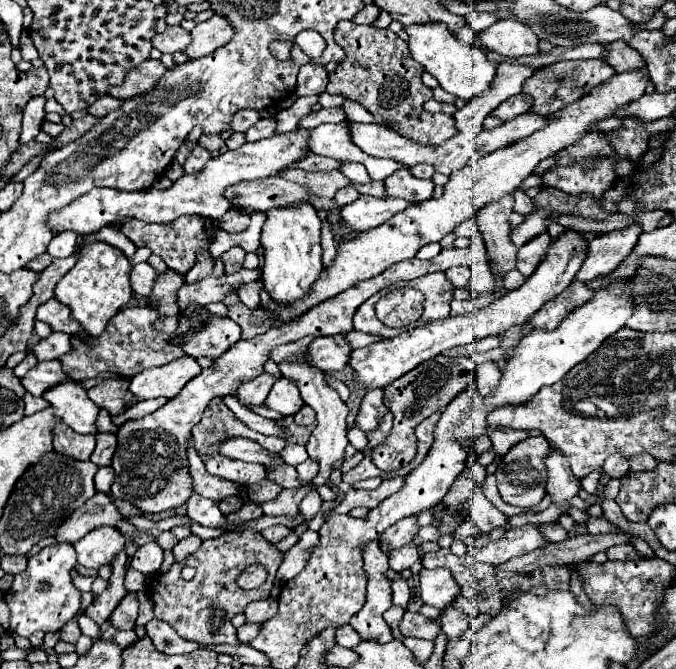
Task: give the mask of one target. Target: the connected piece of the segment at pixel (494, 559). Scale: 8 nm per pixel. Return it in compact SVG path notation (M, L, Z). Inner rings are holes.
M522 525L522 527L512 527L504 533L502 539L490 541L488 545L482 547L468 547L468 553L482 563L490 565L500 565L510 561L512 557L522 557L534 549L546 547L546 537L542 535L540 525Z

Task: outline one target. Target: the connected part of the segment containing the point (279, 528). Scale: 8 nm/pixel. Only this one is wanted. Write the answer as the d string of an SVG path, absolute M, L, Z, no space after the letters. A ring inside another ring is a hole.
M274 525L274 527L270 527L270 529L264 529L264 531L262 531L262 535L264 535L270 543L276 543L276 541L284 539L288 533L290 533L290 529L288 529L286 525Z

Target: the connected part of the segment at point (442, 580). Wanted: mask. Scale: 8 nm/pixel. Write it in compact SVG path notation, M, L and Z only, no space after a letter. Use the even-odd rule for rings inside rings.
M422 569L420 571L420 589L422 601L436 609L446 609L454 603L460 587L456 585L452 573L448 569Z

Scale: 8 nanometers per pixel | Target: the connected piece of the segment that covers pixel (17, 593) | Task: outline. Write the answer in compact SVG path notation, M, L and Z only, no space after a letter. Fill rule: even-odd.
M56 543L44 547L38 555L30 557L26 571L14 577L12 587L4 593L12 617L10 625L20 637L30 637L34 631L58 633L80 609L82 591L72 583L70 571L76 565L76 551L70 543Z

